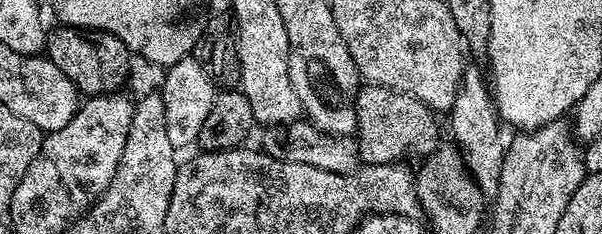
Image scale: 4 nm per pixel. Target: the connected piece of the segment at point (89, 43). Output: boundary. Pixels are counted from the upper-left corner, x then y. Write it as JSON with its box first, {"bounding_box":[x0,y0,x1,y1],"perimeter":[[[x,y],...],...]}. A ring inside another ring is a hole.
{"bounding_box":[44,27,131,95],"perimeter":[[[57,27],[48,34],[44,52],[49,61],[71,79],[77,90],[85,95],[104,95],[118,92],[121,84],[129,77],[131,54],[125,44],[110,33],[82,31],[80,29]]]}

